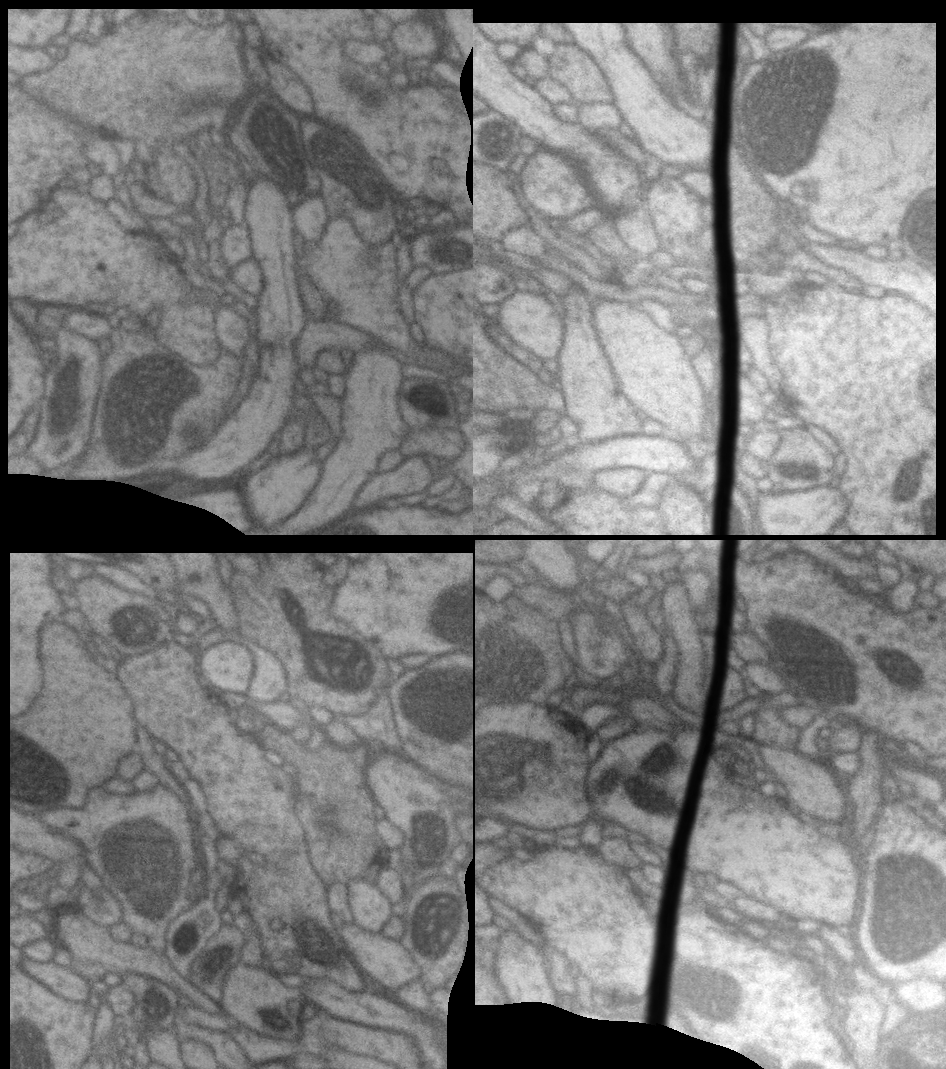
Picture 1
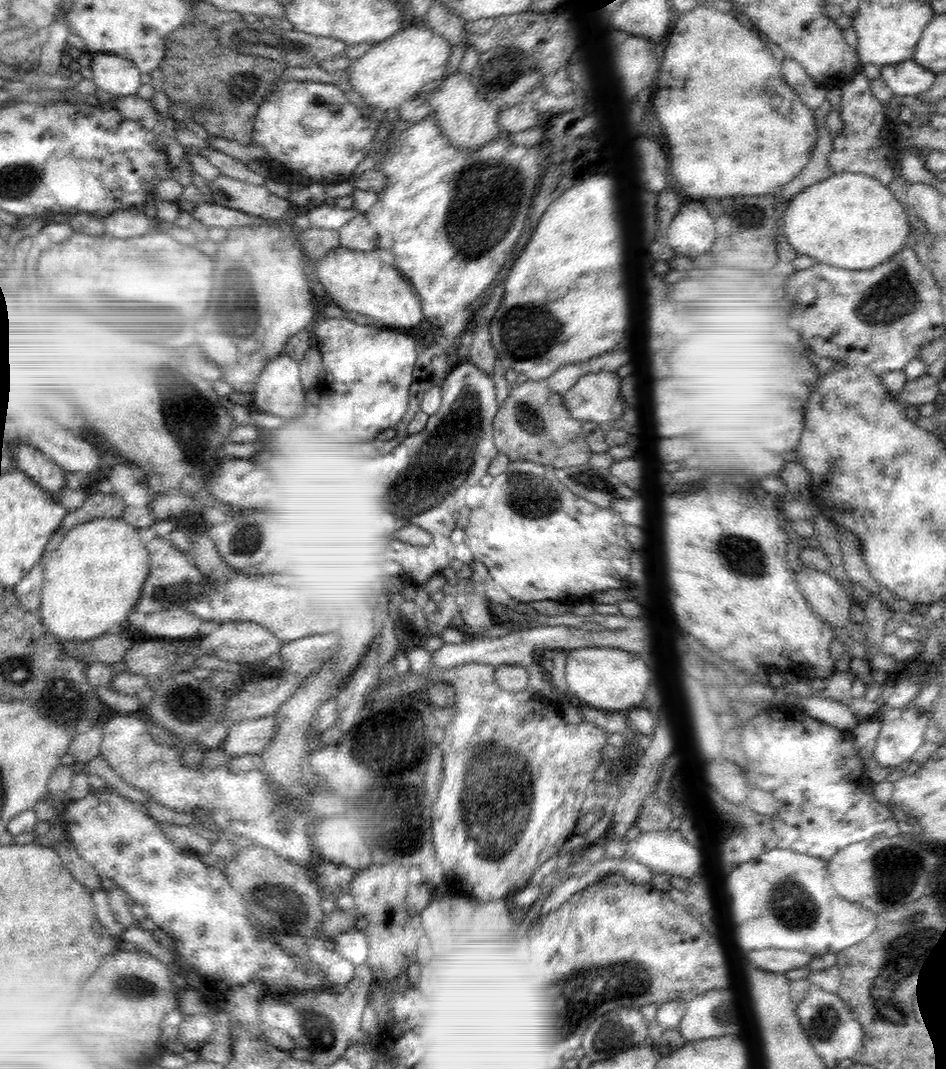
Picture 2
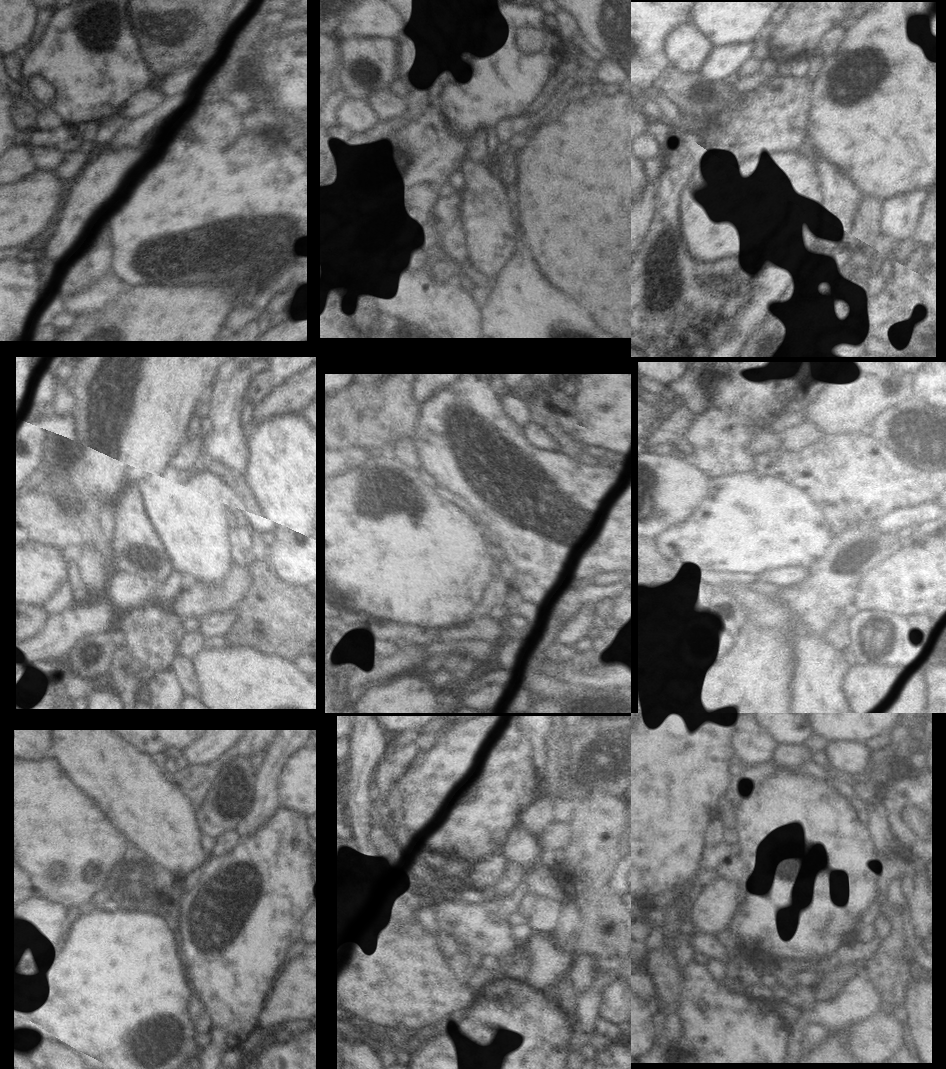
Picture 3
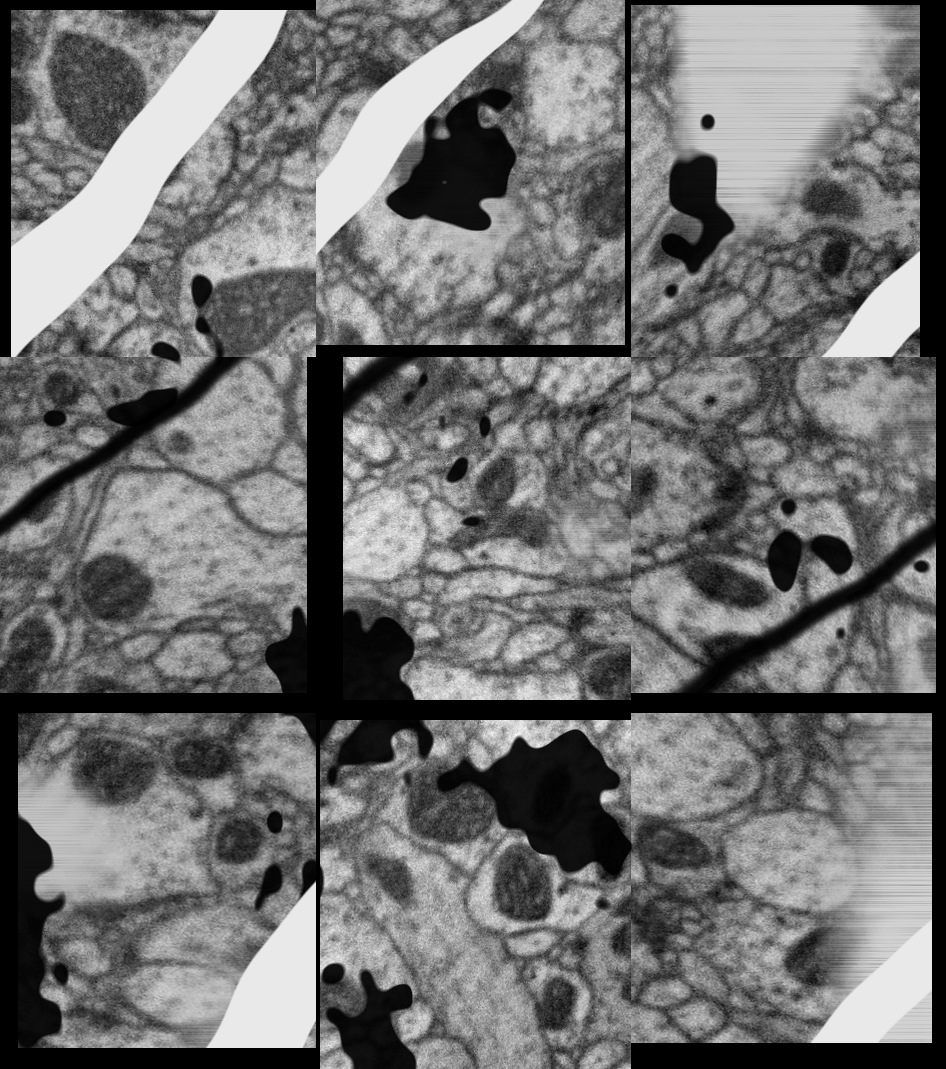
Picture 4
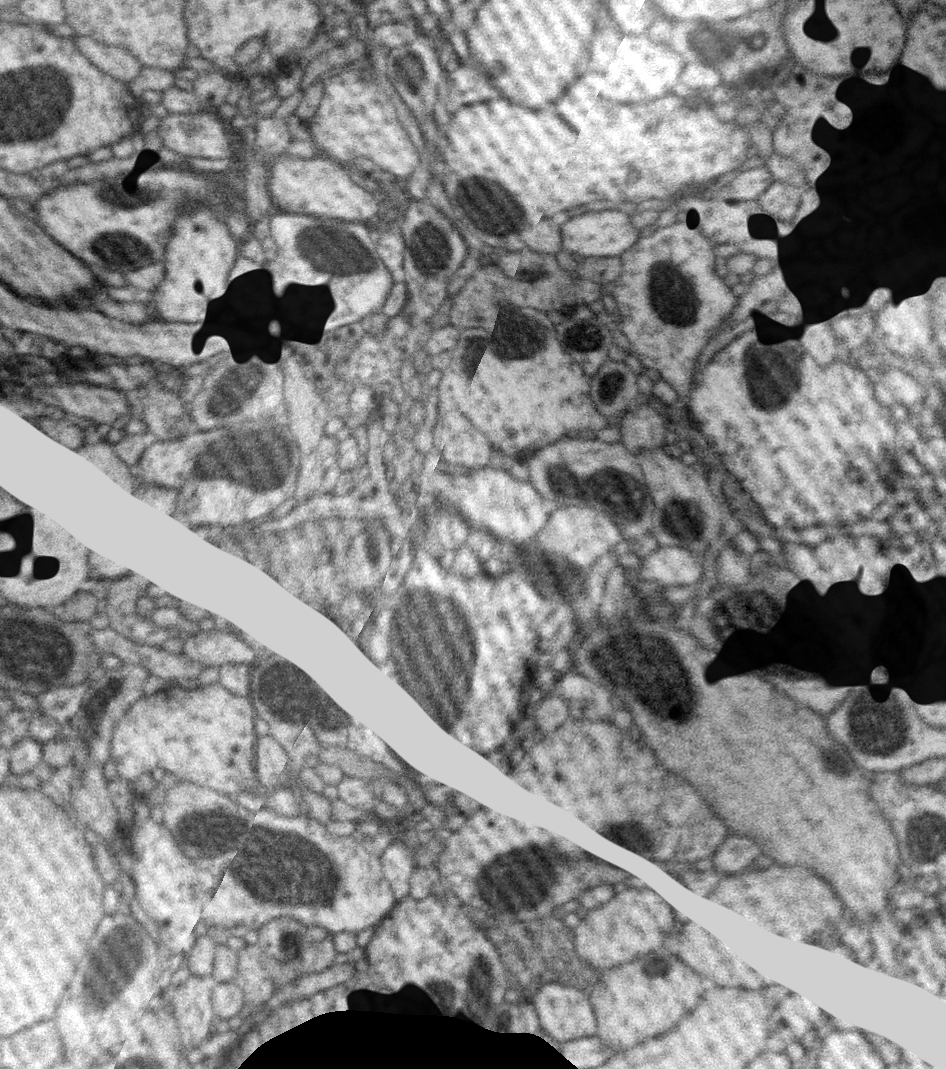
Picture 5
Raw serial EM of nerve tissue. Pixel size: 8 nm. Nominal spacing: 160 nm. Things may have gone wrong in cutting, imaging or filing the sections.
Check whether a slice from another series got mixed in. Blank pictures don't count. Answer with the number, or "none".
1

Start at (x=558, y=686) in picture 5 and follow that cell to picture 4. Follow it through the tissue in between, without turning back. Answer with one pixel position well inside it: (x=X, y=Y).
(x=327, y=869)

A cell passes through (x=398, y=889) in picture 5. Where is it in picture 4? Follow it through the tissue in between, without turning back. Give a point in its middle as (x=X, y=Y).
(x=123, y=279)

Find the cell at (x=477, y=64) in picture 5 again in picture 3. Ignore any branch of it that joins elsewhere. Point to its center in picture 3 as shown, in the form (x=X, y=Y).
(x=60, y=837)

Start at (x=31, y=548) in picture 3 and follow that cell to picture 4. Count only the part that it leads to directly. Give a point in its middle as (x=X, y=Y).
(x=524, y=542)

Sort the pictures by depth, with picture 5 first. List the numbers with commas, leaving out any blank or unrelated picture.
5, 4, 2, 3

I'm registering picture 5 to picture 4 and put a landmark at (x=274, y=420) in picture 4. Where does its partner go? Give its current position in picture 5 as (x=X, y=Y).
(x=578, y=19)

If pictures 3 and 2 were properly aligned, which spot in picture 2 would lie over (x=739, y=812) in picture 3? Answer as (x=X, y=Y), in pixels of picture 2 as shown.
(x=792, y=512)

